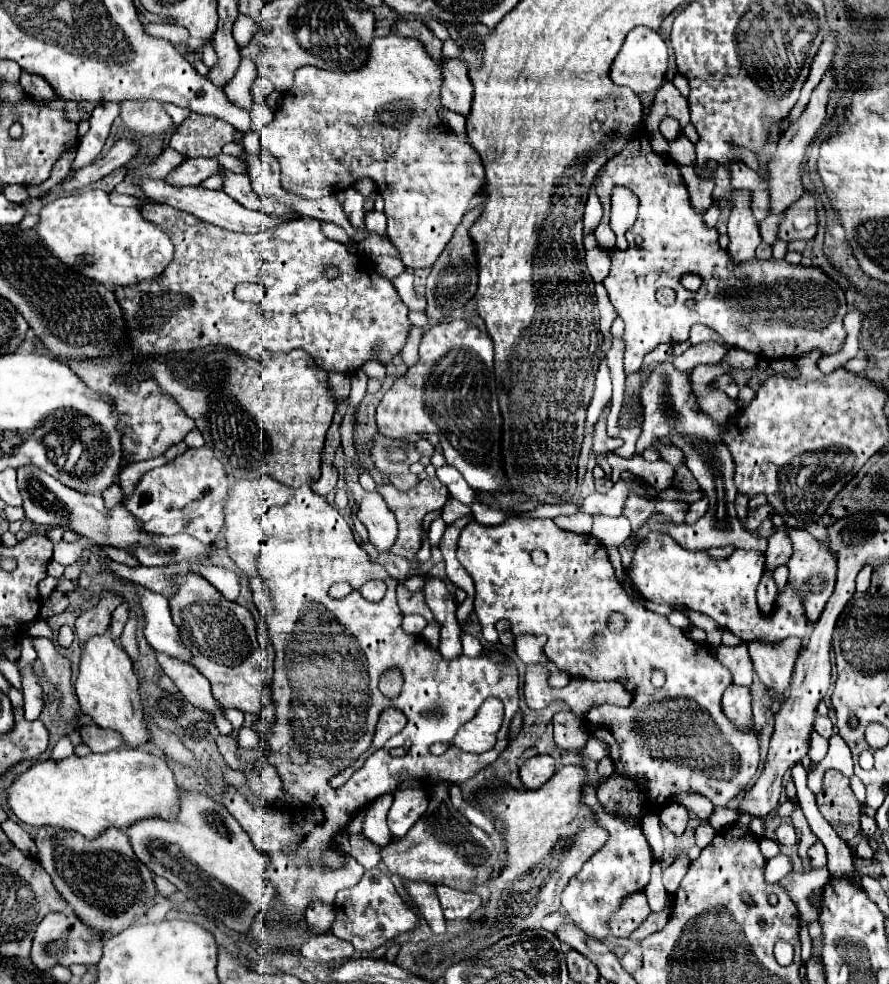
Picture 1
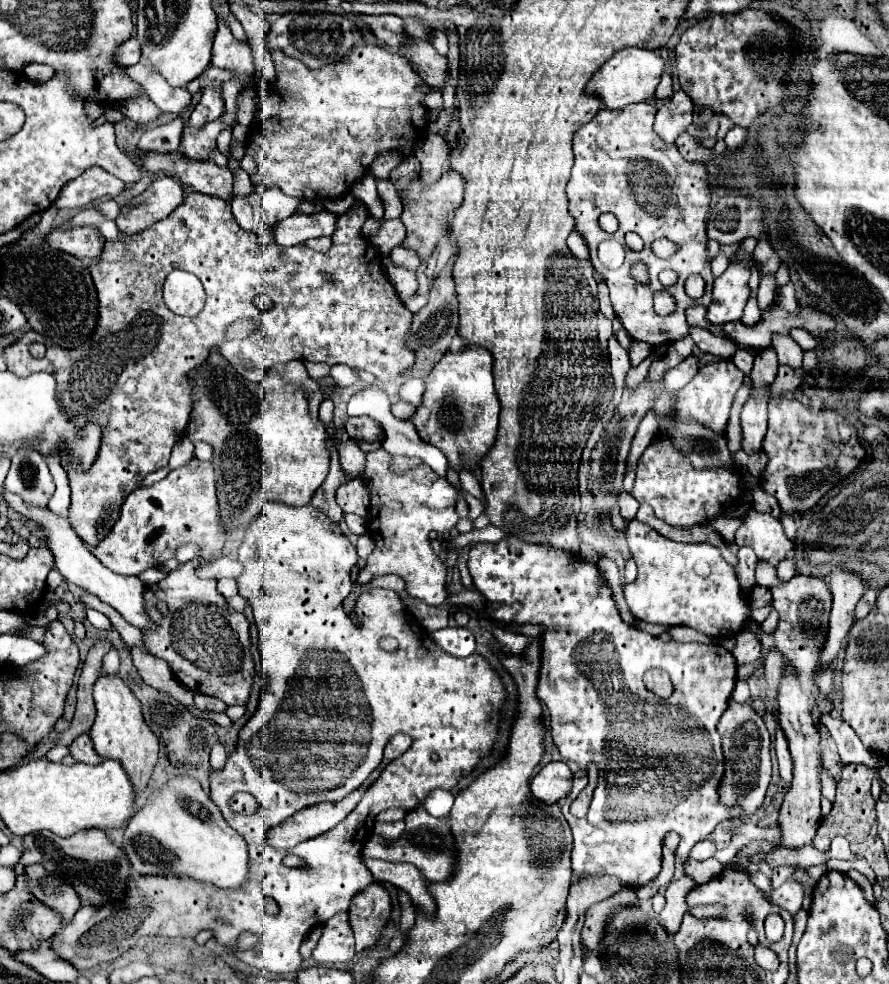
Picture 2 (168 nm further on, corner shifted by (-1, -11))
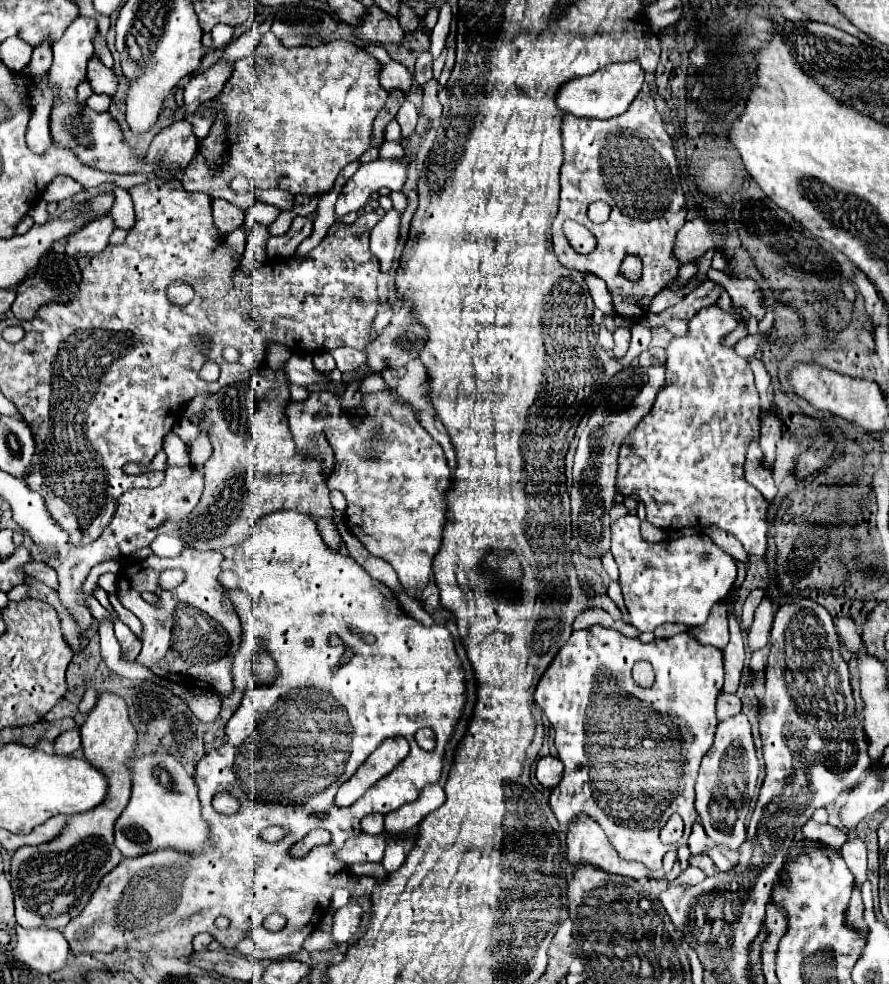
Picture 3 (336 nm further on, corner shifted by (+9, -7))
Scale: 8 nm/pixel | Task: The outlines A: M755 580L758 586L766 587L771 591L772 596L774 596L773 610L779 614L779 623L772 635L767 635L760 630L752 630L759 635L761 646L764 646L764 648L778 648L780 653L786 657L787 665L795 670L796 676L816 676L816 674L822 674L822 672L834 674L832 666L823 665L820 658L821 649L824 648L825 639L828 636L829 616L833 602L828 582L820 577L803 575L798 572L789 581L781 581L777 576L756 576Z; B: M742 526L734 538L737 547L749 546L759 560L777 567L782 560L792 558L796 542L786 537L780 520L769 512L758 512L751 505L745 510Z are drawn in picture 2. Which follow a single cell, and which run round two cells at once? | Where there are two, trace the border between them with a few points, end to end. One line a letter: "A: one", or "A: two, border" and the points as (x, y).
A: one
B: one

